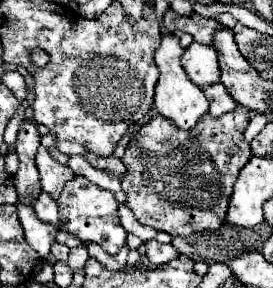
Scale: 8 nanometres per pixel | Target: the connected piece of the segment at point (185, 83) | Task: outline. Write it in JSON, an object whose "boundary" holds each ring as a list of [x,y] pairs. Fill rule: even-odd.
{"boundary":[[[162,34],[162,42],[160,48],[154,54],[154,62],[160,70],[160,80],[156,84],[156,96],[154,96],[154,108],[168,120],[176,122],[176,126],[180,130],[190,130],[196,126],[196,122],[208,112],[208,100],[204,96],[204,92],[188,78],[188,74],[184,72],[182,64],[180,64],[180,56],[182,56],[182,48],[178,44],[178,38],[174,34]]]}

